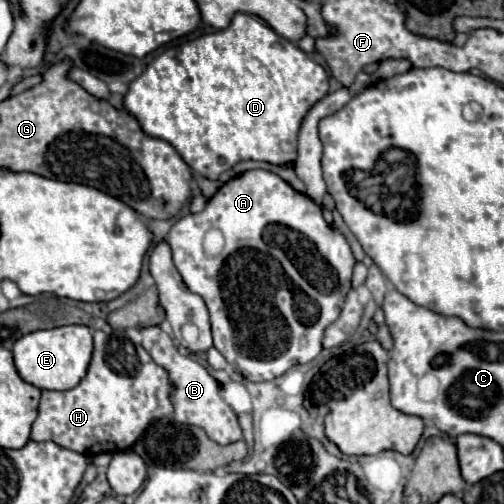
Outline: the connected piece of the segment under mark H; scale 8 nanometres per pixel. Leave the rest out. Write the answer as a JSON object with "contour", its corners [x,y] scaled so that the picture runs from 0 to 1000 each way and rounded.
{"contour":[[[187,659],[187,702],[171,746],[143,774],[83,778],[60,869],[67,877],[111,877],[167,905],[242,897],[274,873],[298,833],[341,817],[337,782],[333,738],[313,726],[278,683],[266,683],[250,659]]]}

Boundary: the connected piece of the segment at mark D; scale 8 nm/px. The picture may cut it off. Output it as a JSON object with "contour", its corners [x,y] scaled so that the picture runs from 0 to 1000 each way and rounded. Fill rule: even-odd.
{"contour":[[[468,28],[460,48],[444,60],[421,63],[421,67],[405,67],[389,79],[365,83],[361,95],[333,95],[329,103],[321,103],[317,111],[306,115],[306,123],[270,155],[262,159],[254,183],[246,187],[246,214],[278,242],[286,266],[302,270],[302,274],[317,274],[337,282],[349,302],[361,310],[361,317],[393,345],[401,345],[405,353],[417,357],[433,357],[433,349],[448,337],[456,337],[460,329],[468,329],[472,321],[484,317],[520,317],[520,321],[540,321],[540,325],[575,325],[587,313],[587,274],[591,274],[591,258],[599,246],[599,234],[607,230],[607,222],[651,187],[651,147],[647,139],[627,127],[607,103],[599,103],[587,87],[579,87],[567,75],[556,75],[532,48],[524,48],[520,40],[496,32],[496,28]]]}

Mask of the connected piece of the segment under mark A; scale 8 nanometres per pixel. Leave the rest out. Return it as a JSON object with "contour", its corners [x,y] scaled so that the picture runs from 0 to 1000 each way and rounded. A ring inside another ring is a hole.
{"contour":[[[496,337],[480,349],[468,349],[460,353],[456,361],[448,361],[421,393],[417,401],[409,405],[409,413],[393,425],[373,425],[365,433],[357,433],[337,464],[333,464],[333,484],[341,492],[341,512],[345,512],[345,528],[349,536],[361,544],[369,567],[397,583],[413,607],[413,619],[417,619],[417,643],[421,643],[421,667],[425,667],[425,687],[437,694],[437,702],[452,714],[452,722],[472,738],[480,742],[484,750],[500,754],[500,758],[524,758],[524,754],[544,754],[552,746],[560,746],[571,730],[587,726],[587,722],[611,722],[615,714],[623,714],[635,694],[639,694],[639,667],[643,667],[643,651],[651,651],[651,643],[659,643],[671,627],[675,627],[675,615],[683,607],[683,591],[690,583],[690,575],[698,571],[698,532],[706,524],[706,512],[694,496],[694,484],[687,476],[687,468],[667,452],[667,448],[655,448],[643,429],[639,429],[639,417],[631,405],[623,405],[611,389],[587,381],[571,361],[563,361],[556,349],[540,345],[540,341],[528,341],[528,337]],[[419,454],[435,458],[444,472],[442,496],[433,508],[417,508],[407,490],[407,468]]]}

